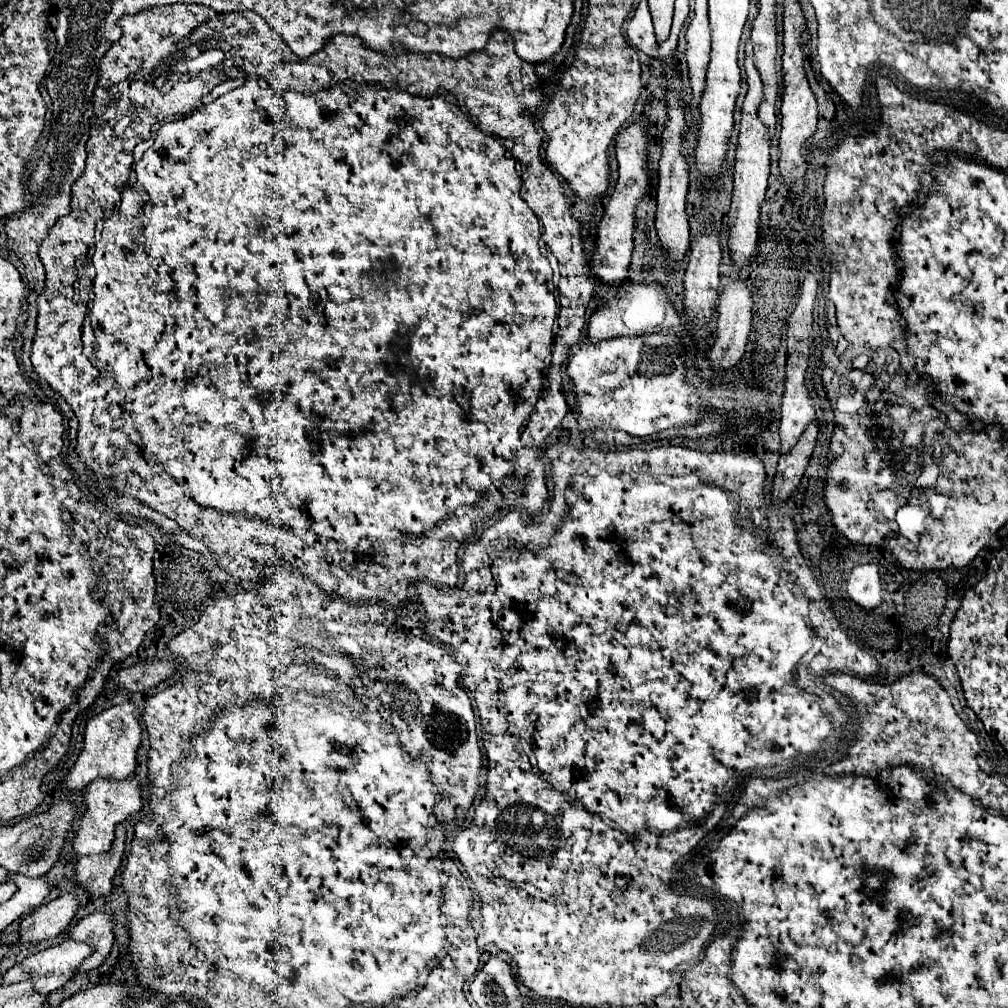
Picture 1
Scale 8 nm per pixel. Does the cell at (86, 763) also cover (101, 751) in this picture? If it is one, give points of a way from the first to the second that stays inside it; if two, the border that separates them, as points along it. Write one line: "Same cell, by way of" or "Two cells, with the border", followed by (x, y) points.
Same cell, by way of (93, 755)

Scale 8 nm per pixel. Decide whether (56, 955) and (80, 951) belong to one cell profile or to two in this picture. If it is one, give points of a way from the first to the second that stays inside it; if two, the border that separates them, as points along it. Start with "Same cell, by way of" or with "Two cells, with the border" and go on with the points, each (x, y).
Same cell, by way of (68, 956)

